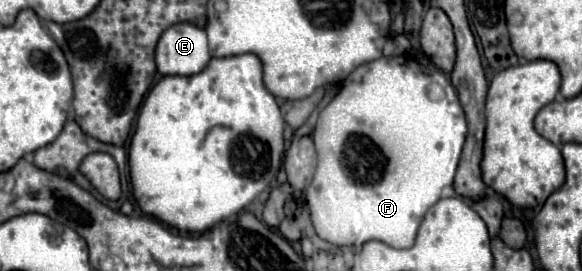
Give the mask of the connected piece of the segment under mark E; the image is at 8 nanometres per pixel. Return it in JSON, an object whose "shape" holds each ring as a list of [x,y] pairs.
{"shape":[[[194,24],[170,26],[156,46],[156,68],[162,76],[192,76],[210,60],[206,32]]]}

